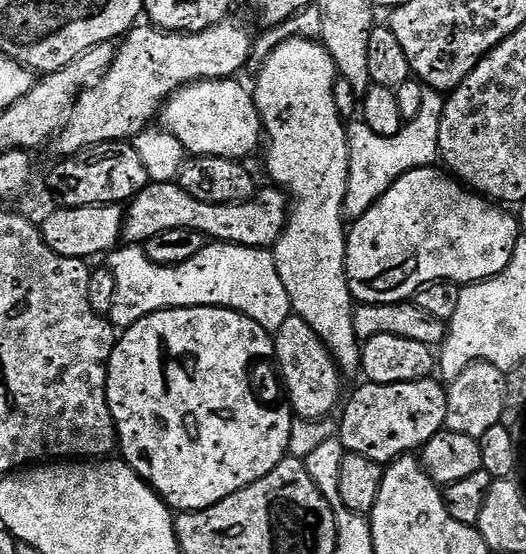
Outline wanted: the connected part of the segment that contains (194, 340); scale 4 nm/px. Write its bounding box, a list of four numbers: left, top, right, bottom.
[107,307,293,513]

